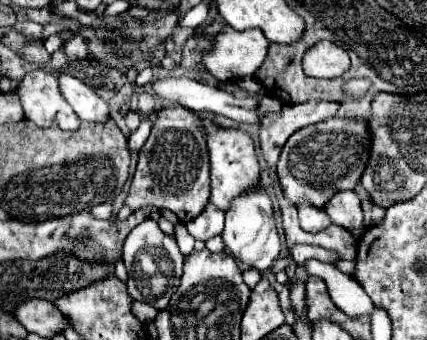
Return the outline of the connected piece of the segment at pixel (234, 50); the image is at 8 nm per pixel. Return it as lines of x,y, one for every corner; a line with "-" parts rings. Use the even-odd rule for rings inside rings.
225,26
215,38
213,50
203,54
203,64
221,82
239,80
257,72
267,56
269,44
265,34
257,28
237,32

